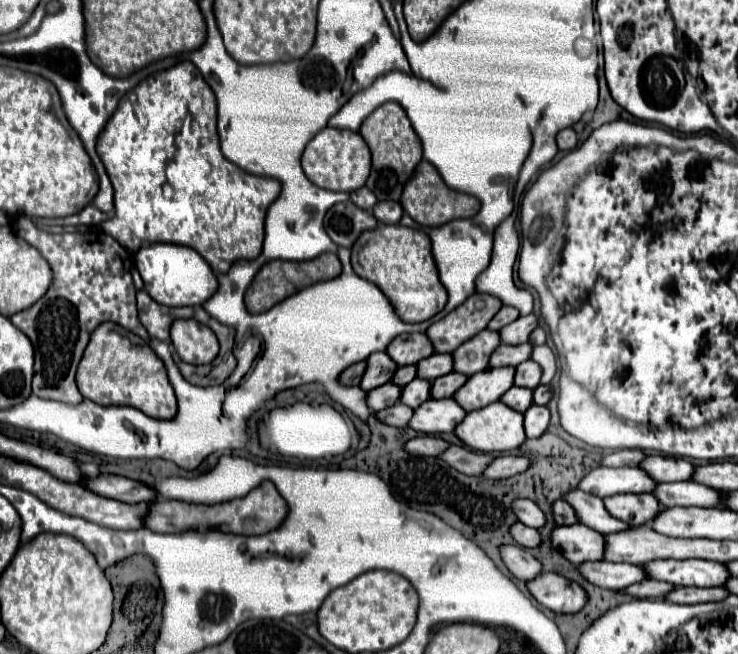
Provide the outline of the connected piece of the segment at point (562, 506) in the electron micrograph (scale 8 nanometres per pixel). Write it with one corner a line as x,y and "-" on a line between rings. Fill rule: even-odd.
557,499
553,505
551,505
551,513
553,513
553,519
557,525
573,525
577,523
577,517
575,517
575,511
571,509
569,503

